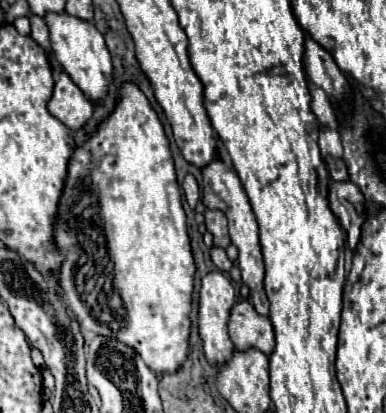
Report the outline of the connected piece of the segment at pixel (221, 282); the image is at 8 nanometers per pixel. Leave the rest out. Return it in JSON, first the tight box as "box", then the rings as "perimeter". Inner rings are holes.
{"box":[199,272,235,364],"perimeter":[[[209,272],[201,278],[199,336],[209,364],[213,364],[213,360],[225,360],[225,356],[229,356],[229,348],[233,348],[225,324],[233,304],[235,290],[223,272]]]}

